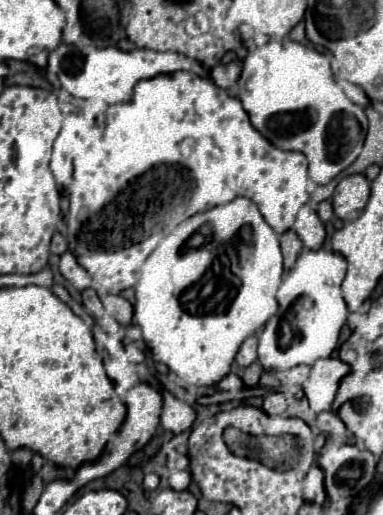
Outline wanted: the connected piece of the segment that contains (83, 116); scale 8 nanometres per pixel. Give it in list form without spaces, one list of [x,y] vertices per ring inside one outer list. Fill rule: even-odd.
[[[176,71],[174,75],[156,75],[154,79],[142,79],[142,81],[136,83],[132,99],[126,101],[126,103],[110,105],[110,103],[104,103],[100,99],[80,99],[80,97],[70,95],[62,87],[62,83],[60,83],[59,89],[55,91],[55,95],[61,104],[64,119],[74,117],[76,123],[78,123],[78,127],[76,127],[78,129],[78,137],[76,137],[78,141],[72,143],[72,149],[68,153],[70,159],[72,159],[72,181],[70,181],[70,195],[68,195],[70,209],[68,209],[68,215],[66,215],[68,247],[76,255],[78,263],[90,273],[90,277],[110,293],[120,293],[124,289],[134,287],[136,281],[138,281],[138,271],[140,271],[140,265],[116,265],[116,255],[118,255],[116,249],[120,249],[124,257],[128,257],[132,261],[140,261],[140,257],[144,257],[144,253],[148,253],[148,249],[130,249],[130,247],[156,247],[160,243],[160,239],[164,237],[166,229],[168,229],[168,225],[164,225],[164,211],[168,211],[170,207],[172,207],[172,215],[176,215],[178,205],[182,209],[182,203],[184,203],[184,215],[178,217],[178,219],[184,221],[184,219],[188,219],[188,217],[192,217],[196,213],[202,213],[202,211],[210,209],[210,207],[226,205],[236,197],[246,197],[246,199],[250,199],[250,201],[254,201],[258,205],[258,209],[264,215],[264,219],[268,221],[268,225],[278,235],[282,235],[284,231],[288,231],[294,225],[298,209],[308,201],[308,191],[306,191],[306,185],[308,185],[308,161],[306,161],[306,157],[300,151],[282,151],[282,149],[274,147],[264,135],[260,135],[252,127],[250,117],[246,115],[240,99],[230,97],[224,89],[216,87],[208,77],[200,77],[194,71]]]

